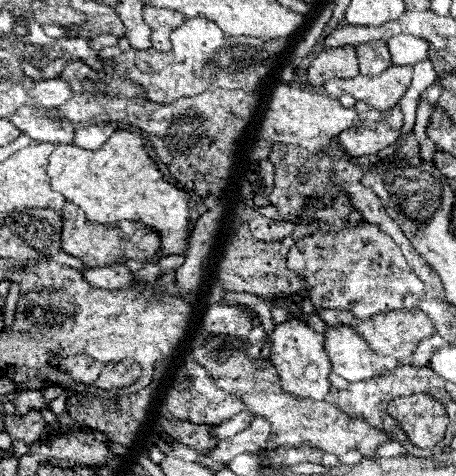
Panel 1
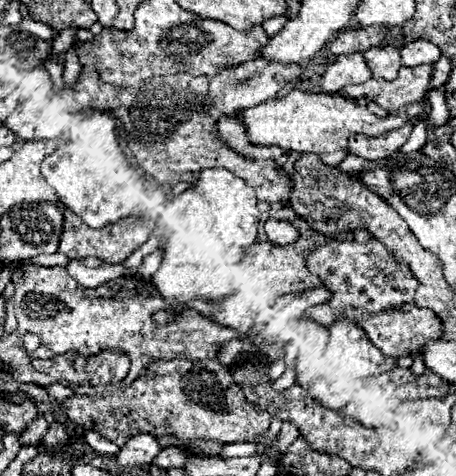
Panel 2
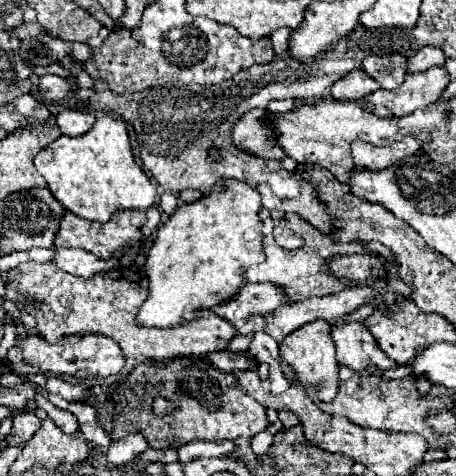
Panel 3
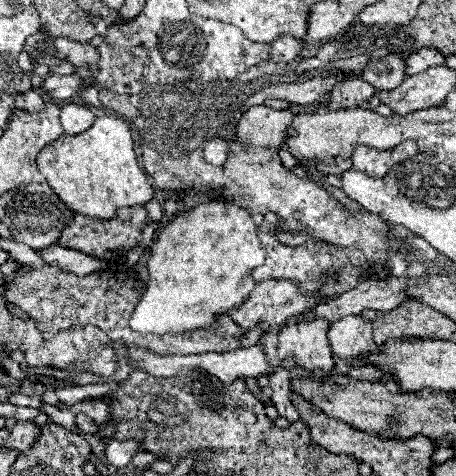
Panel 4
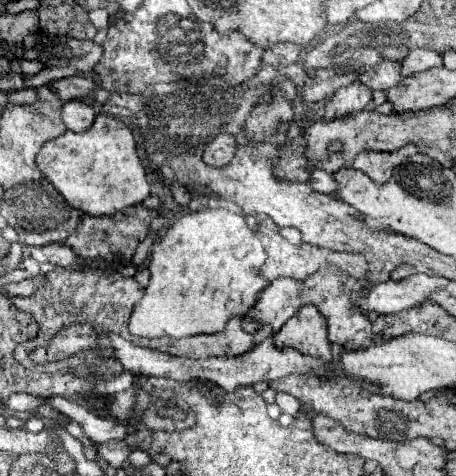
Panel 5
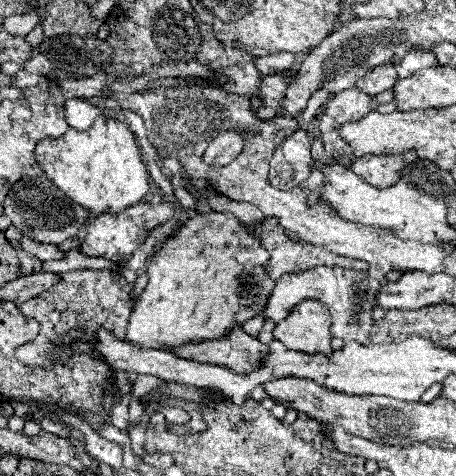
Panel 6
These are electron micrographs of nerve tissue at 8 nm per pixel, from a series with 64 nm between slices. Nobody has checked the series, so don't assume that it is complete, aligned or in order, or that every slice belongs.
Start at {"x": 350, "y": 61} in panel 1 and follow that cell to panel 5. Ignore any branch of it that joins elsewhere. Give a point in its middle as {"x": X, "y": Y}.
{"x": 355, "y": 98}

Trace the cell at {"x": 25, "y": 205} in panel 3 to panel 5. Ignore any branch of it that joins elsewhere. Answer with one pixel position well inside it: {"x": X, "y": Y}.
{"x": 42, "y": 216}

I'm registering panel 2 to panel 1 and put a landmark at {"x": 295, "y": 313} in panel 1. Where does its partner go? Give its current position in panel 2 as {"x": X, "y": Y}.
{"x": 302, "y": 318}

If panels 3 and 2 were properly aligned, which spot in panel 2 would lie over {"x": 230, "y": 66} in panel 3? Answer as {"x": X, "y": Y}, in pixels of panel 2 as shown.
{"x": 223, "y": 60}

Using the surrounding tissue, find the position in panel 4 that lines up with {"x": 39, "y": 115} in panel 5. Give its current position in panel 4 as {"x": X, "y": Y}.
{"x": 39, "y": 115}

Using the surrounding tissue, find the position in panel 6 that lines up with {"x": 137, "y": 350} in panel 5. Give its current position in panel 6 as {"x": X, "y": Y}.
{"x": 137, "y": 350}

